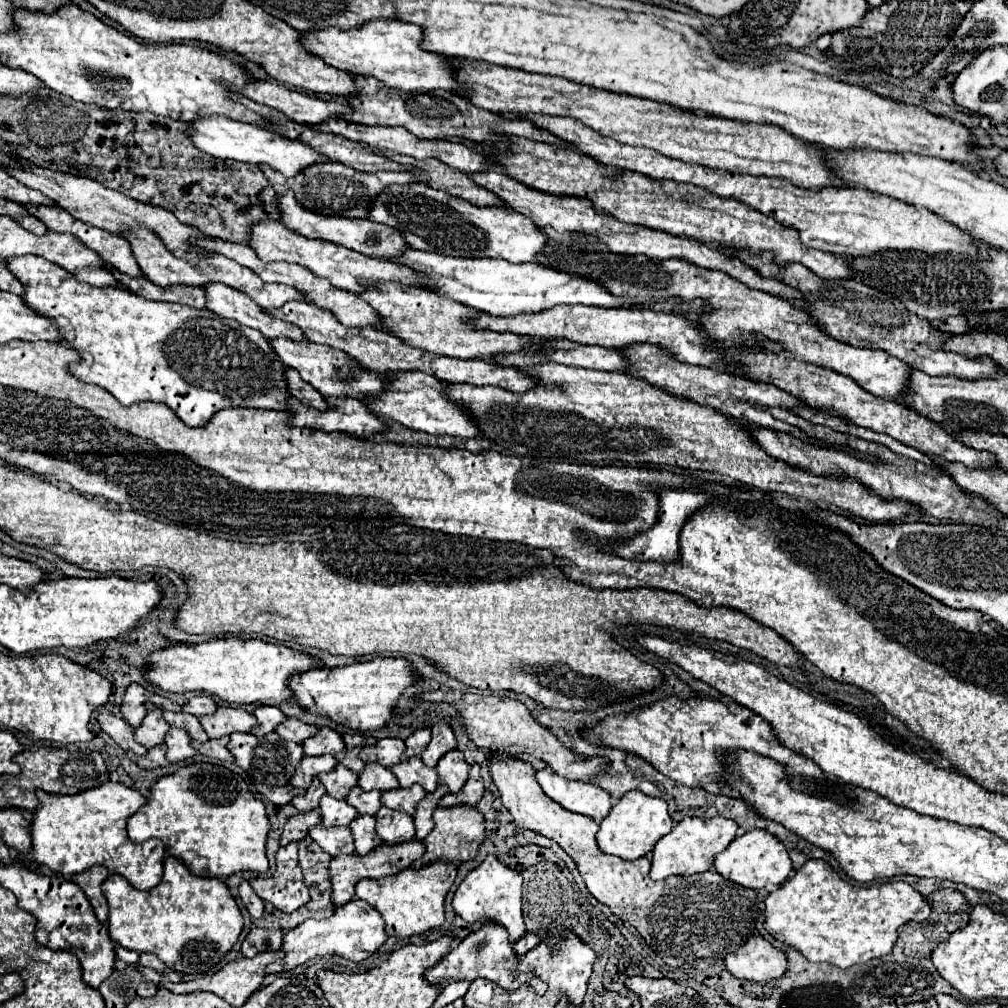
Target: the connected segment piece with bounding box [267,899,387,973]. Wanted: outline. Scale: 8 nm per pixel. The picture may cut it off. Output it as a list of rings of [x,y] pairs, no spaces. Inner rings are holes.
[[[353,899],[337,907],[333,915],[327,919],[321,919],[321,921],[307,919],[301,925],[289,929],[283,935],[283,945],[281,945],[281,951],[285,953],[285,957],[271,963],[267,967],[267,973],[291,971],[297,965],[303,965],[313,957],[325,957],[325,955],[341,955],[351,961],[361,961],[373,955],[385,941],[387,941],[387,933],[385,933],[383,917],[373,907],[369,907],[369,903]]]

